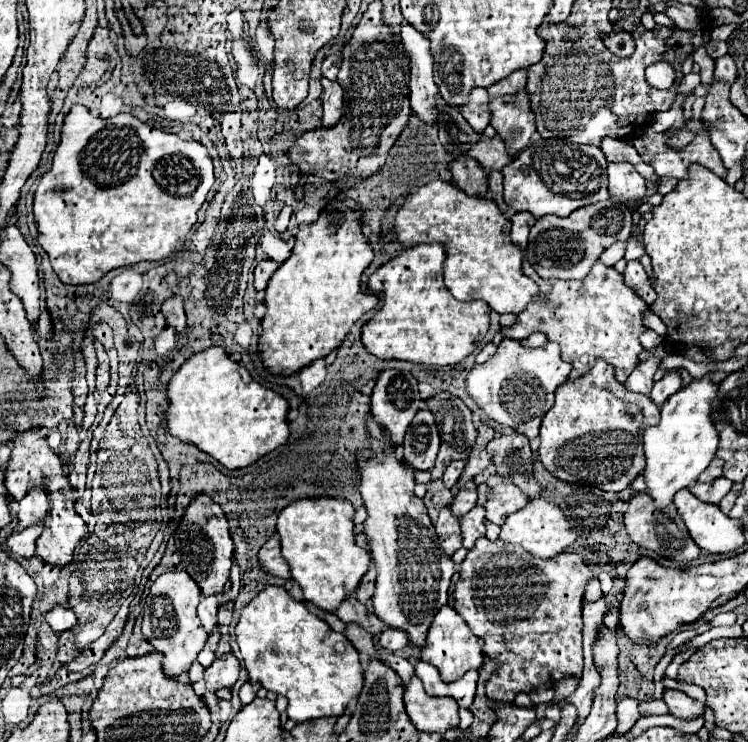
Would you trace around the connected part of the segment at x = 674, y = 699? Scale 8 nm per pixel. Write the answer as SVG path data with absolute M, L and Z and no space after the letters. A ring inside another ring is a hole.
M664 689L662 699L666 701L670 713L674 717L680 719L694 719L698 715L704 713L704 705L696 703L692 697L688 697L684 691L676 691L676 689Z

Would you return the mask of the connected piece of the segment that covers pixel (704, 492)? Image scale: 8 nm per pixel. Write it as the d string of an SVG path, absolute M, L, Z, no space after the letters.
M718 477L718 479L714 479L712 483L696 483L696 485L690 487L690 491L692 491L698 499L702 499L702 501L706 501L706 503L720 503L720 499L722 499L730 489L732 489L732 481L726 479L726 477Z

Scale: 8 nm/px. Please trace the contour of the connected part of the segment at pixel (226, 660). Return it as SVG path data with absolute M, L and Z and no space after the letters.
M226 653L224 657L216 657L210 667L204 671L204 681L210 691L218 691L220 687L232 687L238 679L238 659L234 653Z

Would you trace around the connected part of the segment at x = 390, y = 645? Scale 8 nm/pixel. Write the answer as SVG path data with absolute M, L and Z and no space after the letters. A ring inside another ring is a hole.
M388 627L388 629L380 635L378 643L380 643L382 647L390 649L390 651L398 651L398 649L402 649L404 645L408 645L408 637L406 637L404 631L394 629L394 627Z

